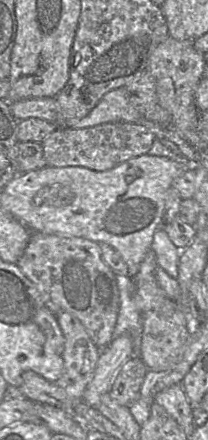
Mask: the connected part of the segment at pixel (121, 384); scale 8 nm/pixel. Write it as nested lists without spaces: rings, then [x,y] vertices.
[[[134,356],[122,365],[115,376],[109,396],[119,405],[130,407],[139,397],[139,391],[148,368],[141,358]]]

